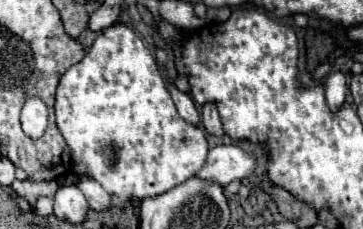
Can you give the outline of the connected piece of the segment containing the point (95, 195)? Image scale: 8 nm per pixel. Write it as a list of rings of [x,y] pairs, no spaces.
[[[82,178],[78,188],[84,192],[88,204],[92,206],[92,210],[102,212],[102,210],[110,210],[112,208],[112,196],[96,182],[90,178]]]

